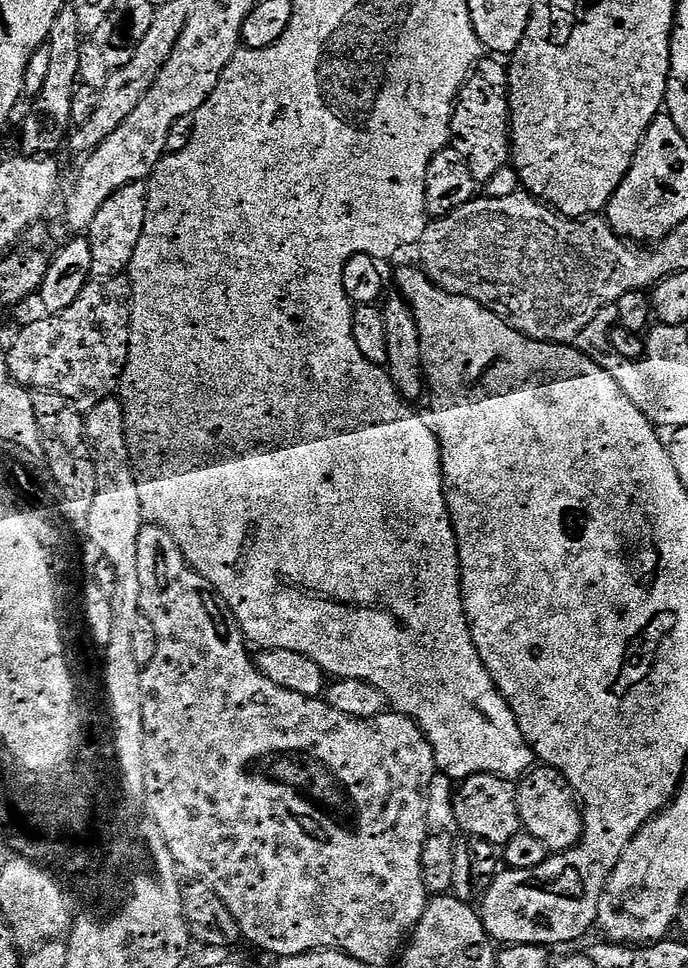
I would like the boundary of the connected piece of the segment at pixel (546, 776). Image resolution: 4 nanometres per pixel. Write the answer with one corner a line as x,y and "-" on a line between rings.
547,766
533,767
519,785
520,822
523,831
538,838
549,853
569,852
584,835
584,813
576,791
558,770

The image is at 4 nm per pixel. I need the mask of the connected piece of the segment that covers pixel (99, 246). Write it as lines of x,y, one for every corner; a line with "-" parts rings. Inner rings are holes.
128,182
116,190
90,229
92,235
92,252
90,251
90,268
100,278
112,278
115,272
127,273
132,266
132,259
146,236
148,226
148,186
147,183

